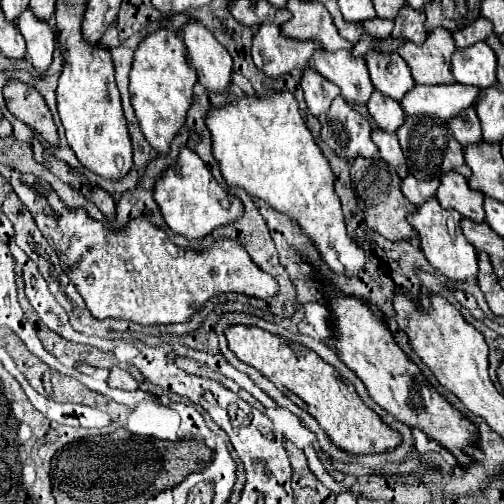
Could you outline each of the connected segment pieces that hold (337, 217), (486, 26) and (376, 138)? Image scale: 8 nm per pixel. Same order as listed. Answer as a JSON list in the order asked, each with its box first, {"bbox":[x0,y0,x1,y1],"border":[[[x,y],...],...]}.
[{"bbox":[206,92,366,274],"border":[[[290,92],[268,96],[242,96],[206,116],[212,138],[212,152],[228,186],[240,186],[272,208],[294,218],[314,240],[322,260],[336,274],[356,274],[366,264],[364,250],[346,232],[340,200],[334,194],[334,174],[304,124],[298,100]]]},{"bbox":[452,16,492,48],"border":[[[478,16],[470,26],[456,30],[452,36],[454,36],[454,42],[458,48],[466,48],[466,46],[476,44],[480,40],[486,40],[490,34],[492,34],[492,24],[486,18]]]},{"bbox":[372,128,408,178],"border":[[[376,128],[376,130],[372,130],[372,142],[378,146],[380,156],[396,168],[400,178],[404,178],[408,174],[408,168],[406,168],[406,158],[402,154],[402,148],[398,144],[398,138],[394,134],[388,134],[388,132]]]}]

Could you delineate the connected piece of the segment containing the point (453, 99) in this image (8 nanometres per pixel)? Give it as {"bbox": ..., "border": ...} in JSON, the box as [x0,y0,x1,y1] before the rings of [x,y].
{"bbox":[400,84,478,120],"border":[[[416,84],[400,102],[406,114],[434,114],[444,120],[458,116],[468,106],[476,104],[478,88],[464,84]]]}

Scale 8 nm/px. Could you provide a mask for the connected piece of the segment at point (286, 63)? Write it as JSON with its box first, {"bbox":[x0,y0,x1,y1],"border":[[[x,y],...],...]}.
{"bbox":[252,24,320,78],"border":[[[260,24],[252,42],[254,64],[270,78],[288,74],[294,68],[304,70],[316,50],[320,50],[316,40],[288,40],[276,24]]]}

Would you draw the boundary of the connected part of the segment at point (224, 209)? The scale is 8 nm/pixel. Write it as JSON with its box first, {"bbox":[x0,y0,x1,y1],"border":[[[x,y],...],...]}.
{"bbox":[154,148,242,240],"border":[[[180,148],[178,162],[158,176],[154,184],[154,200],[170,230],[192,240],[242,216],[242,202],[214,180],[202,158],[190,148]]]}

